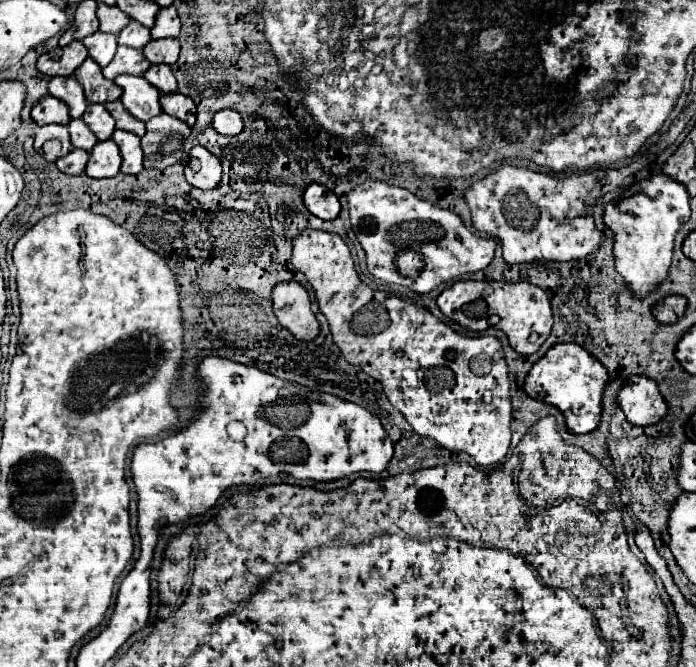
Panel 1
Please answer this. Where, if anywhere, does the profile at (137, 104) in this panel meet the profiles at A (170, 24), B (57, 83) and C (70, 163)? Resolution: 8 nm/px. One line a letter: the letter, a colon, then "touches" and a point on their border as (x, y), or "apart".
A: apart
B: apart
C: apart

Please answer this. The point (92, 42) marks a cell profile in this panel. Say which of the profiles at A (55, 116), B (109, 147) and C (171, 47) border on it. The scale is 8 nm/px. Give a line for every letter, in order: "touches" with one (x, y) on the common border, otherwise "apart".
A: apart
B: apart
C: apart

